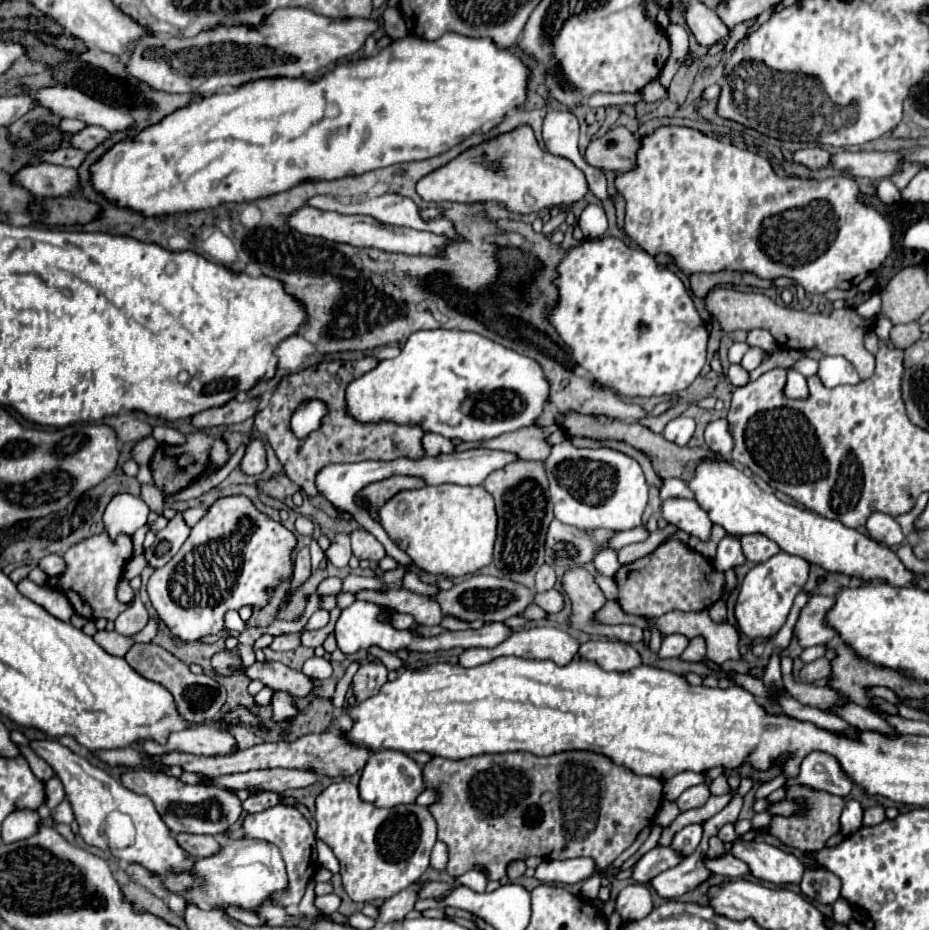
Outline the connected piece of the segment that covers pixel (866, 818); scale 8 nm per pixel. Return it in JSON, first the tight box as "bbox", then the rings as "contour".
{"bbox":[863,806,885,826],"contour":[[[883,806],[867,808],[865,814],[863,814],[863,826],[875,826],[875,824],[881,824],[883,820],[885,820],[885,810],[883,810]]]}

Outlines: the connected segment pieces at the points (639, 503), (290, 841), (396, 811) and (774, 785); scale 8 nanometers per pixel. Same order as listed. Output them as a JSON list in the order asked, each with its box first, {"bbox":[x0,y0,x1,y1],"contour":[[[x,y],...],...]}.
[{"bbox":[543,440,649,530],"contour":[[[569,440],[551,446],[549,456],[543,460],[547,478],[549,478],[549,492],[553,496],[555,518],[563,524],[571,524],[583,530],[595,528],[613,528],[613,530],[631,530],[643,526],[641,514],[647,504],[647,490],[649,484],[645,482],[643,470],[639,462],[619,450],[613,448],[575,448]]]},{"bbox":[243,806,319,906],"contour":[[[273,806],[269,810],[257,812],[257,814],[247,814],[243,820],[243,838],[257,838],[257,840],[265,840],[269,844],[275,844],[281,854],[283,860],[287,864],[287,876],[289,876],[289,886],[285,888],[285,894],[277,894],[277,902],[281,906],[291,906],[291,904],[299,904],[301,898],[305,896],[305,888],[309,884],[309,880],[315,876],[315,872],[319,870],[319,862],[317,862],[317,838],[315,832],[311,828],[311,824],[307,822],[307,818],[297,810],[297,808],[289,808],[289,806]]]},{"bbox":[317,780,437,902],"contour":[[[343,780],[317,796],[317,838],[325,842],[341,864],[341,878],[355,902],[379,902],[405,890],[429,868],[431,850],[437,842],[437,822],[425,806],[379,808],[361,802],[355,784]]]},{"bbox":[755,776,785,800],"contour":[[[777,776],[775,780],[771,780],[771,782],[767,782],[767,784],[763,784],[763,786],[759,786],[757,788],[757,792],[755,792],[755,800],[761,800],[761,798],[767,798],[773,790],[777,790],[777,788],[781,788],[785,784],[785,776]]]}]

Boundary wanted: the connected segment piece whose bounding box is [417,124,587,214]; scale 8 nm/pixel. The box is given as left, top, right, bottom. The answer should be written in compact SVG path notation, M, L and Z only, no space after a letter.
M527 124L485 140L471 150L465 150L417 182L417 194L425 202L499 202L515 214L531 214L543 208L569 206L581 200L585 192L585 174L567 158L547 154L539 146L533 128Z

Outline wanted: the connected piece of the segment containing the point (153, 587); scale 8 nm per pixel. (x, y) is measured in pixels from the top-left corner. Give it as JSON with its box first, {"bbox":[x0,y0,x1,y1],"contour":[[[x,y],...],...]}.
{"bbox":[147,494,297,642],"contour":[[[239,494],[215,500],[205,516],[191,528],[179,552],[147,582],[151,604],[173,636],[197,642],[225,628],[225,614],[243,606],[265,608],[281,582],[293,576],[293,550],[297,536],[281,522],[259,512],[255,504]]]}

